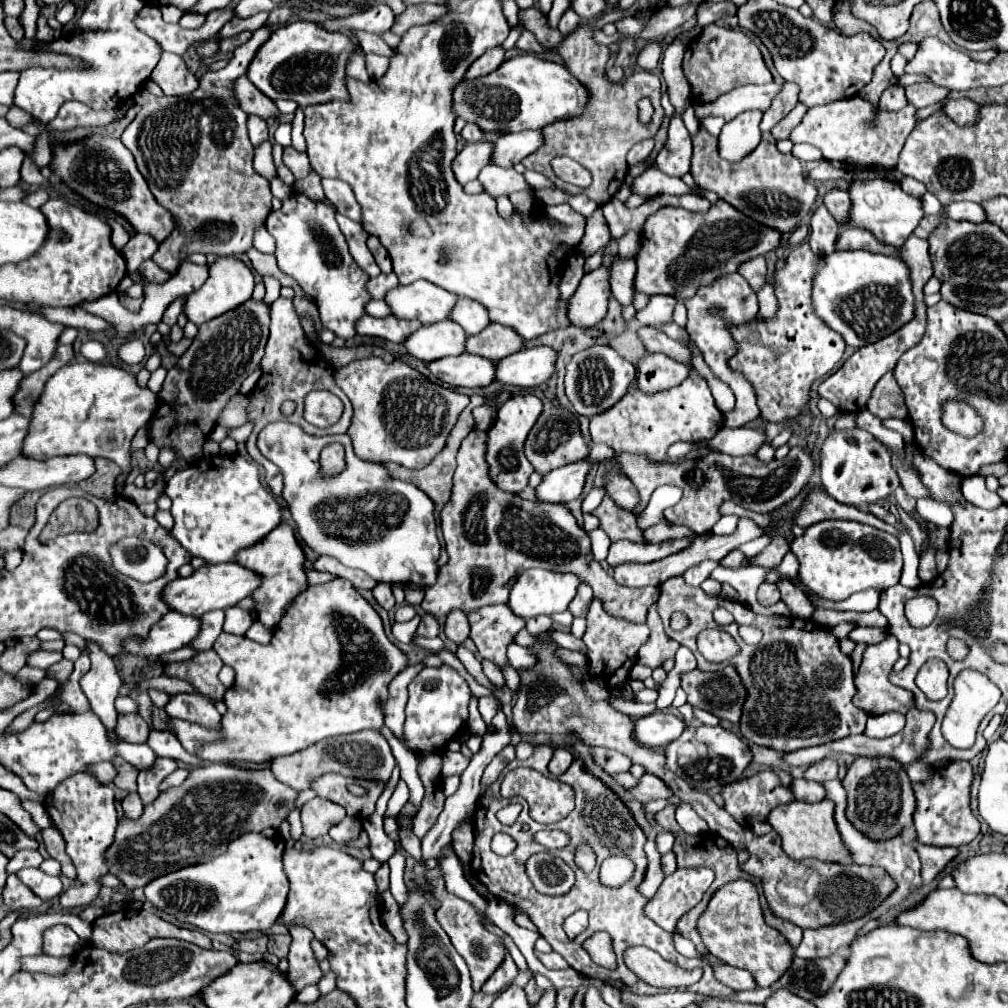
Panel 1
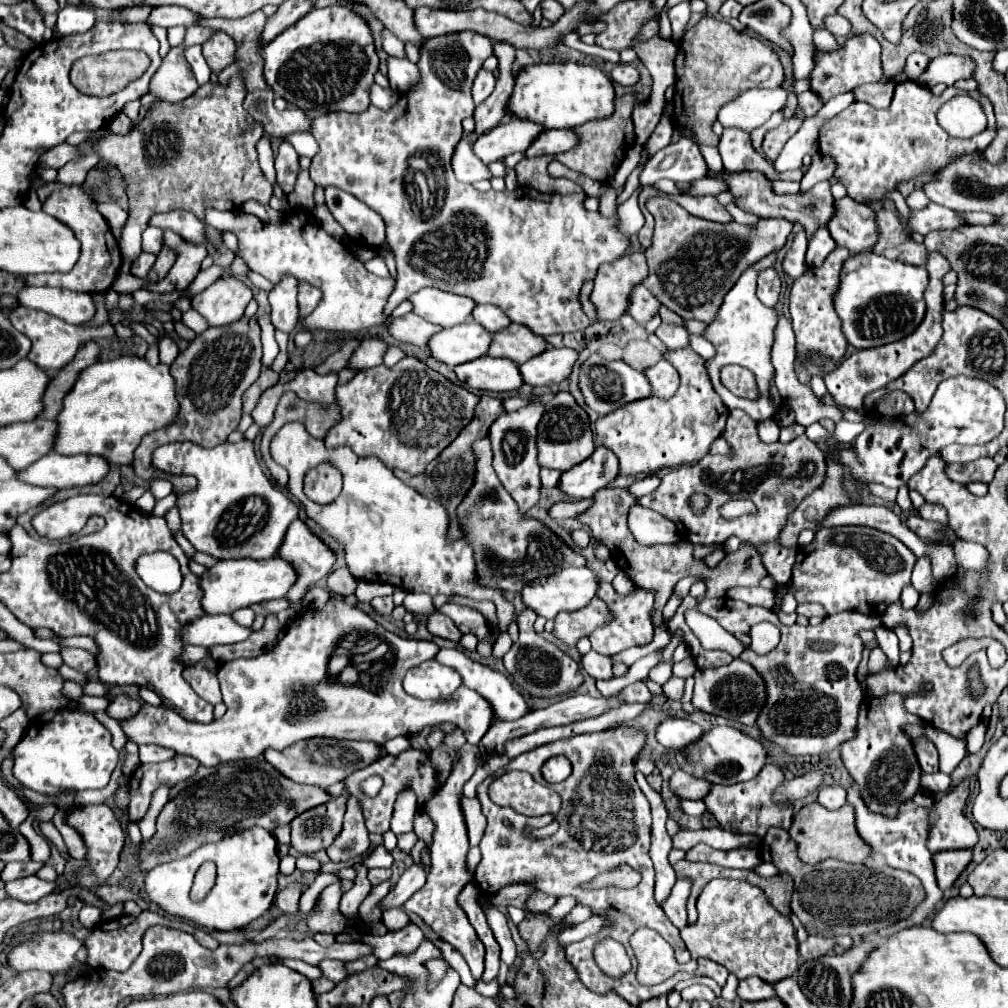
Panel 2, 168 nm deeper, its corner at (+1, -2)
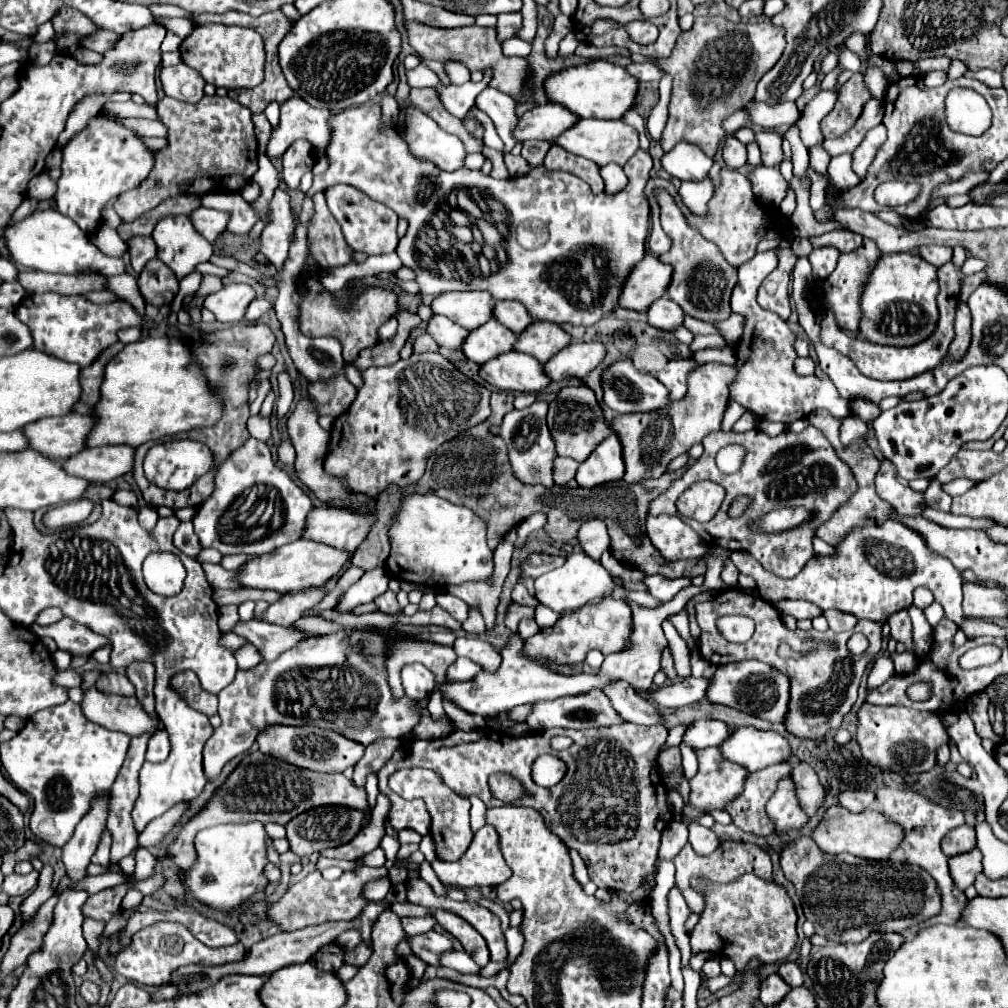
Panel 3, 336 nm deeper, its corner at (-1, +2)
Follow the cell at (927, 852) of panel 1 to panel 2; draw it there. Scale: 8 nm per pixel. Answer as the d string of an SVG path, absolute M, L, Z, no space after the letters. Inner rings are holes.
M964 849L964 851L940 851L940 855L934 855L938 887L942 891L950 889L954 885L954 881L960 877L960 873L968 867L970 861L972 861L972 851L970 849Z

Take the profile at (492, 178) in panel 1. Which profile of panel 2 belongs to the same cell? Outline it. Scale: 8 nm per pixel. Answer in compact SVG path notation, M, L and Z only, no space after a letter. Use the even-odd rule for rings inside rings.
M460 139L452 153L452 171L462 183L476 183L482 179L492 179L488 167L474 155L472 143Z

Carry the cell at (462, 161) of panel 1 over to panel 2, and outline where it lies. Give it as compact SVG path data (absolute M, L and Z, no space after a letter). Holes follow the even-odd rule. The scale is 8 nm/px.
M514 117L512 121L500 123L494 129L482 133L474 143L474 155L480 157L486 165L498 159L502 161L510 153L526 151L544 129L546 127L540 123Z

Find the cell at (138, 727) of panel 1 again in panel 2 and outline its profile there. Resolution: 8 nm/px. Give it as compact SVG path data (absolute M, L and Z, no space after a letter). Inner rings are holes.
M110 695L108 699L110 699L110 705L108 705L106 713L118 721L132 717L136 711L140 711L140 701L132 699L128 695Z

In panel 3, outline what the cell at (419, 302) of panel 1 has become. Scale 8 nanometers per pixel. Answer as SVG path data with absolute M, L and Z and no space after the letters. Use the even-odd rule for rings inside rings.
M452 291L434 297L432 311L438 315L446 315L454 323L476 329L492 317L494 299L486 291Z

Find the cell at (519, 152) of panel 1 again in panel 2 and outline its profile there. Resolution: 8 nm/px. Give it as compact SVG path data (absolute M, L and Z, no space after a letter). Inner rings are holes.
M548 129L532 147L528 147L526 157L536 157L536 155L560 155L570 149L574 149L580 143L580 137L574 129Z

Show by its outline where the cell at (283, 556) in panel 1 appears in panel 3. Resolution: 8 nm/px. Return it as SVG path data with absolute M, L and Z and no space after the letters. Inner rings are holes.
M312 509L302 537L328 545L338 547L346 553L354 553L354 549L362 543L374 523L372 515L362 515L348 509Z

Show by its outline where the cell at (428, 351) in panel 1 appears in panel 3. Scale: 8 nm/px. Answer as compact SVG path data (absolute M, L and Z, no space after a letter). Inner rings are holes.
M490 319L482 327L470 331L470 335L466 335L466 343L462 343L460 349L470 361L482 365L502 353L508 353L514 341L516 333L500 325L496 319Z

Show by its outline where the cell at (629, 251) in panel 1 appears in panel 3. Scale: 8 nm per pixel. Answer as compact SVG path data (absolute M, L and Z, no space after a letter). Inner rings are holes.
M644 255L640 263L636 263L622 285L618 305L624 309L646 311L652 301L666 295L666 287L670 285L672 267L662 263L654 255Z

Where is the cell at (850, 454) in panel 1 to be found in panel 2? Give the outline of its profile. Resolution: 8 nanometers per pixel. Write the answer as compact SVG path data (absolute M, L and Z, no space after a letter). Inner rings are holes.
M956 375L956 377L950 377L938 385L938 389L936 389L936 393L934 393L934 397L924 413L914 411L908 415L900 415L900 419L898 417L880 417L880 423L866 427L858 435L858 443L852 449L840 451L840 463L848 467L848 471L852 473L852 477L860 485L868 485L868 483L876 481L876 483L882 483L886 487L898 489L900 485L906 485L912 475L922 471L928 457L938 455L942 447L946 447L950 443L984 445L984 443L992 441L1004 429L1004 411L1006 411L1004 397L994 385L990 385L988 381L978 379L978 377Z

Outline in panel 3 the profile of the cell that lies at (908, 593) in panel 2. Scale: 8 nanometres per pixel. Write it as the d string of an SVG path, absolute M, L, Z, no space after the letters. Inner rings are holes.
M916 605L906 607L910 619L912 619L912 635L914 635L914 653L916 655L926 655L932 647L932 627L926 621L922 609Z

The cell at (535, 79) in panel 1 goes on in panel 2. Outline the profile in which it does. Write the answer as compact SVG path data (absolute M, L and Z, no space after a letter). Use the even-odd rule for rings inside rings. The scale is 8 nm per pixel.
M538 63L528 65L516 75L514 93L508 111L520 119L536 119L546 127L578 127L592 119L604 119L614 113L614 83L604 71L578 63Z

